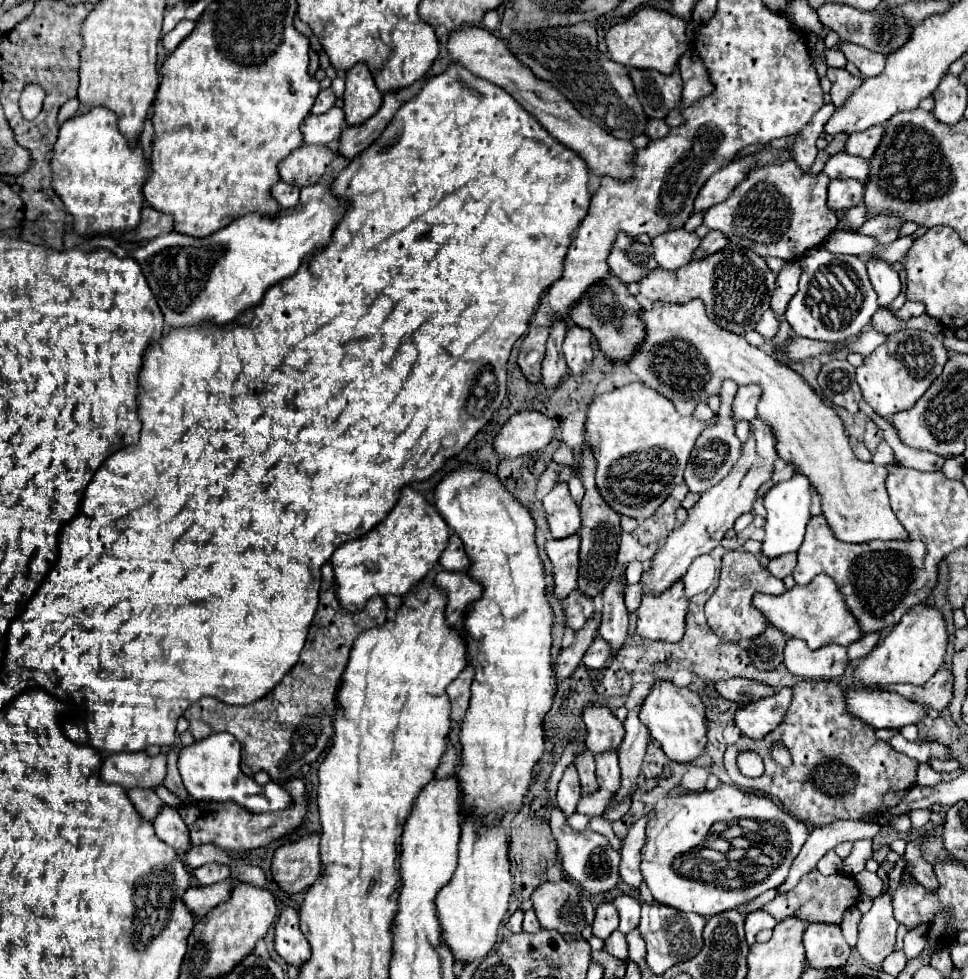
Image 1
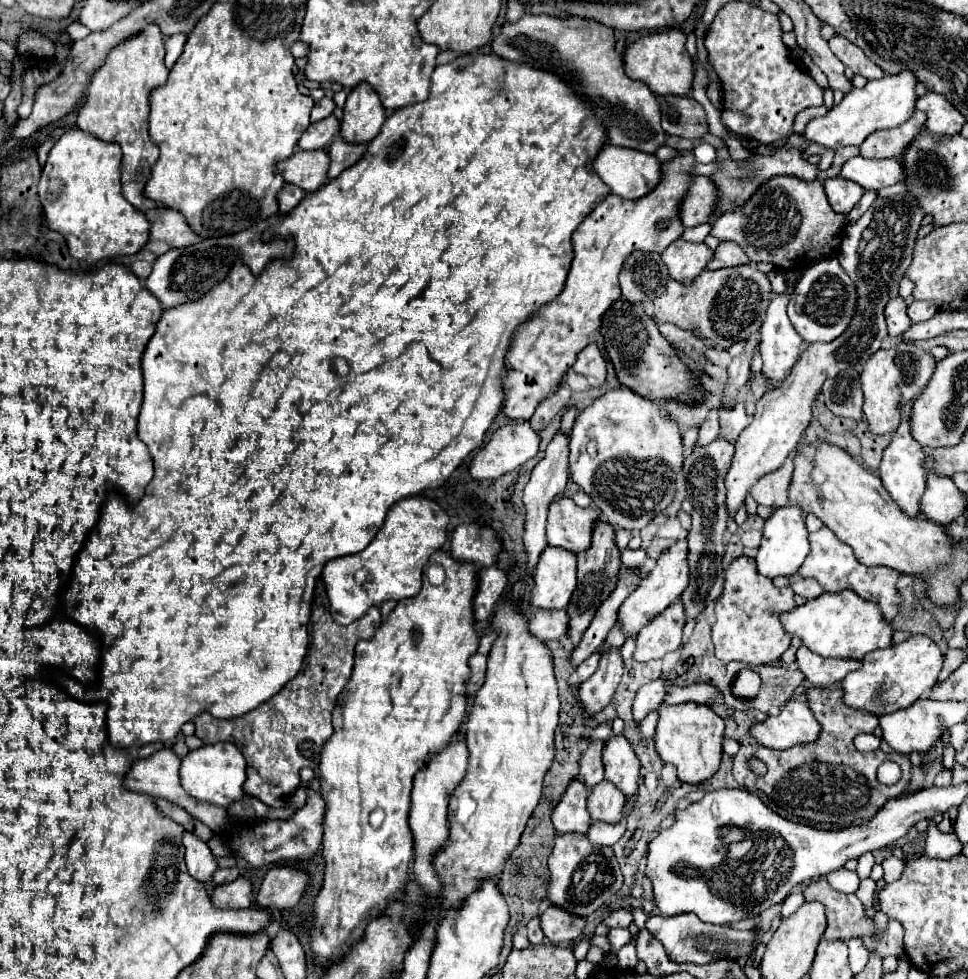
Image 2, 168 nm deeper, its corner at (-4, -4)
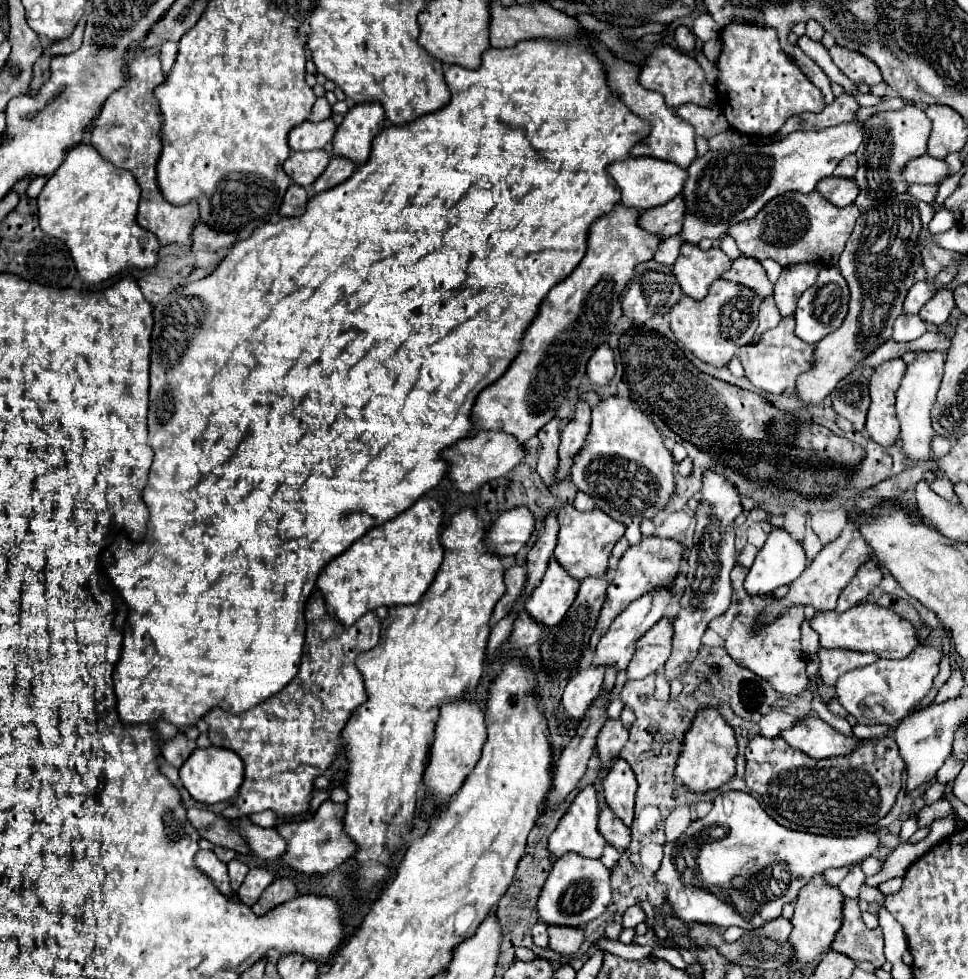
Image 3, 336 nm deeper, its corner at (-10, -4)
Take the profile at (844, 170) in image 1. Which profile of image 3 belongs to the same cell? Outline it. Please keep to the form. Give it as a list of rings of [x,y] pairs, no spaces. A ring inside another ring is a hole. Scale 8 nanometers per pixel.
[[[920,156],[918,160],[912,160],[904,168],[904,178],[910,184],[940,184],[946,176],[950,176],[950,168],[944,160],[932,158],[932,156]]]

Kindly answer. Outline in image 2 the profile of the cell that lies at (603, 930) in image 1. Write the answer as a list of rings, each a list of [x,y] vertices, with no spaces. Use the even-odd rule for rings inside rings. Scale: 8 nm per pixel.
[[[618,908],[618,910],[610,912],[602,920],[602,924],[608,928],[628,928],[632,924],[632,912],[628,908]]]

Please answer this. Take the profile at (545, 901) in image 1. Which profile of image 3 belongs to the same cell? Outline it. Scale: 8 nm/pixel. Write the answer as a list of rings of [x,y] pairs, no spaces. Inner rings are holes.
[[[554,926],[554,928],[547,928],[547,933],[548,940],[550,940],[548,948],[554,950],[556,954],[564,956],[564,958],[574,956],[584,942],[584,932],[580,928],[558,928],[558,926]]]

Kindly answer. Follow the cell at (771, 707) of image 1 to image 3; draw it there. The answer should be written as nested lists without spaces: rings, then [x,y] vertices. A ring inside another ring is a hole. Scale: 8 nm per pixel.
[[[806,718],[792,726],[790,730],[782,732],[782,738],[808,754],[810,758],[830,758],[830,756],[846,756],[852,754],[858,744],[862,744],[856,736],[844,736],[836,732],[832,726],[824,724],[820,718]]]

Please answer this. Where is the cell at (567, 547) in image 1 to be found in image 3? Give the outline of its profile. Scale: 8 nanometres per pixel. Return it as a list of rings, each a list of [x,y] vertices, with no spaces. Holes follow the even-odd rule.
[[[552,560],[548,564],[548,570],[542,578],[542,582],[534,588],[530,598],[526,600],[524,610],[542,626],[552,628],[556,626],[572,606],[576,594],[578,594],[580,582],[570,580],[566,572],[562,572],[562,566]]]

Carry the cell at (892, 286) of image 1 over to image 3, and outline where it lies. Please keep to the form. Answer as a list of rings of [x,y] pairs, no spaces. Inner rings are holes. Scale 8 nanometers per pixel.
[[[898,316],[898,320],[894,322],[894,332],[892,332],[892,340],[896,342],[912,342],[916,338],[920,338],[926,332],[926,324],[918,318],[918,316]]]

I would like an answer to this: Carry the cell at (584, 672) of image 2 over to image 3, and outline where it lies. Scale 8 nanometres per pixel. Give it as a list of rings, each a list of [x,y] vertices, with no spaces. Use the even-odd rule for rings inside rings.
[[[588,668],[578,672],[564,688],[564,694],[562,694],[564,710],[572,718],[582,720],[586,716],[586,710],[598,698],[602,682],[604,682],[602,668]]]

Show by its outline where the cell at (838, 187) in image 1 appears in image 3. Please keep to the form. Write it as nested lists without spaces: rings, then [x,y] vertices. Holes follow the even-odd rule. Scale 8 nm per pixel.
[[[836,176],[820,180],[816,184],[816,190],[826,200],[830,200],[834,206],[850,206],[860,192],[854,180],[842,180],[842,178],[836,178]]]

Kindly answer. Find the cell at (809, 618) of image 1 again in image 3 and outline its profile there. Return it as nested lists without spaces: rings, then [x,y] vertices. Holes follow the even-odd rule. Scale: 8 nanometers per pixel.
[[[860,602],[854,608],[846,610],[844,614],[838,612],[818,612],[810,626],[820,634],[820,646],[824,648],[846,648],[858,652],[876,652],[880,658],[904,658],[908,656],[920,642],[916,638],[916,628],[894,614],[888,608],[878,604]]]

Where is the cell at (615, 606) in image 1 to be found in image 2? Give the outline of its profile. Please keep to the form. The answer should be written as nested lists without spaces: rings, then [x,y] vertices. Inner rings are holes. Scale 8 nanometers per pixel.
[[[620,648],[604,650],[600,666],[586,682],[580,684],[580,700],[590,714],[600,712],[612,698],[624,670],[624,660]]]

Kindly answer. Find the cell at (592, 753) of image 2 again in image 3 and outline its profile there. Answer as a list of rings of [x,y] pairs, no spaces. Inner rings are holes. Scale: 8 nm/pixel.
[[[608,718],[596,738],[598,754],[600,754],[600,760],[604,766],[608,766],[620,754],[626,740],[628,740],[628,728],[622,724],[622,720]]]

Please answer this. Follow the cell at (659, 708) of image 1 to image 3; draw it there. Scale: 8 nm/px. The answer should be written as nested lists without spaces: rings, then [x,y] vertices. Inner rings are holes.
[[[700,710],[692,728],[684,736],[682,752],[678,758],[678,766],[674,770],[676,778],[692,792],[710,792],[726,784],[736,774],[736,758],[738,746],[734,738],[734,730],[726,724],[718,710]]]

